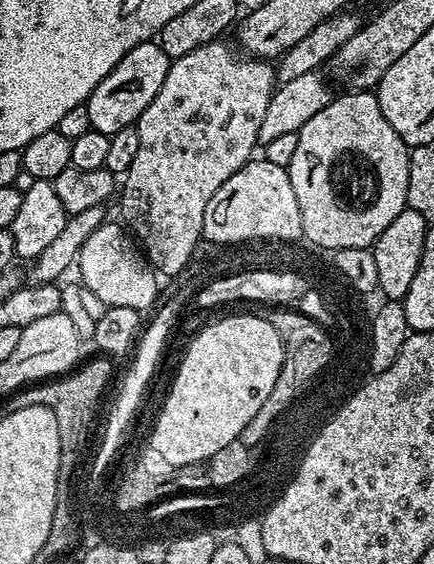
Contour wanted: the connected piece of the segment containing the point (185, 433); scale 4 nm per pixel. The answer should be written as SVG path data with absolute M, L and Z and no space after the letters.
M242 311L242 321L230 321L225 315L219 316L217 319L211 320L214 329L208 323L201 326L201 333L195 335L190 341L190 346L186 349L186 354L182 357L182 362L178 365L178 374L169 382L174 393L168 395L168 403L166 404L166 414L160 418L158 435L155 438L155 452L167 466L177 467L179 465L187 465L188 463L196 463L208 459L212 453L215 453L221 446L230 445L240 435L240 431L244 431L244 427L248 423L248 419L258 410L258 407L264 403L267 392L272 387L276 374L280 371L282 360L284 359L284 347L280 335L276 331L276 327L272 327L272 323L265 316L253 317L250 311Z

